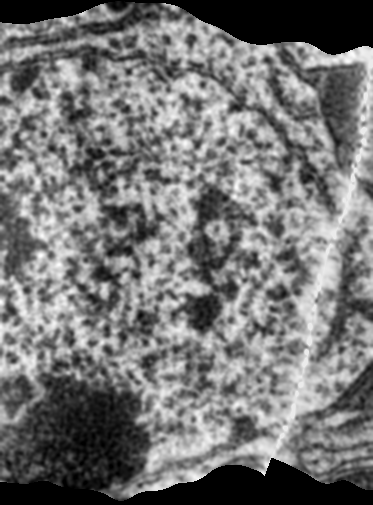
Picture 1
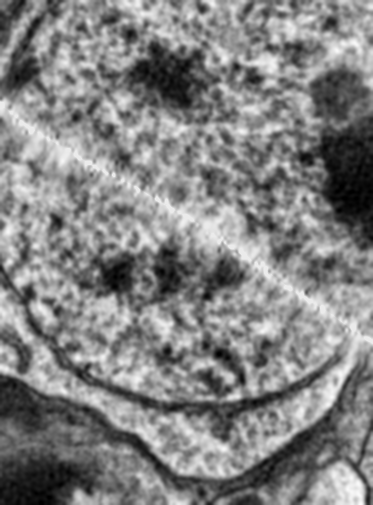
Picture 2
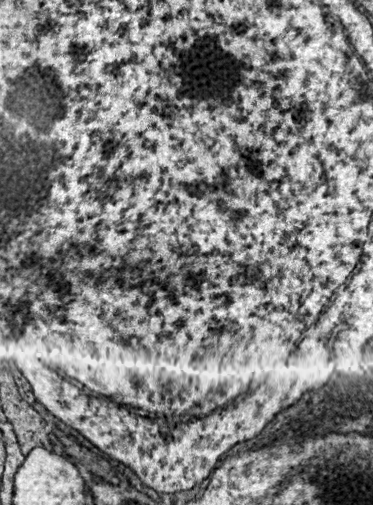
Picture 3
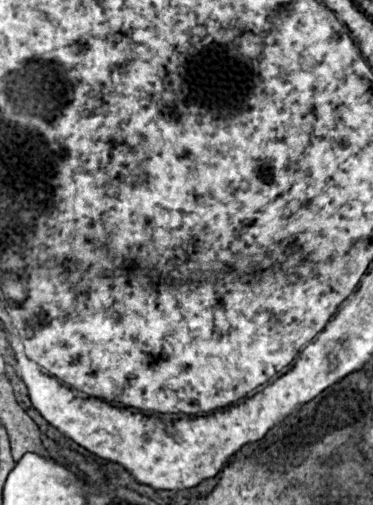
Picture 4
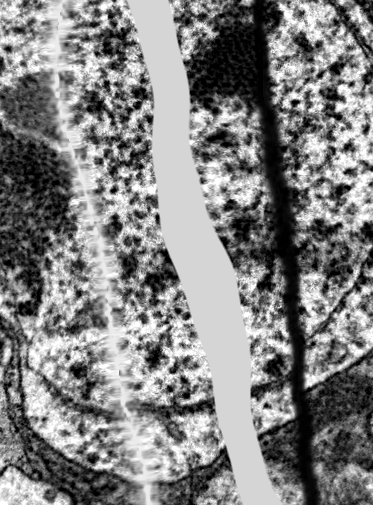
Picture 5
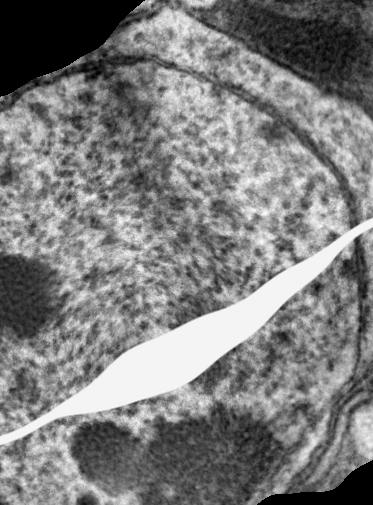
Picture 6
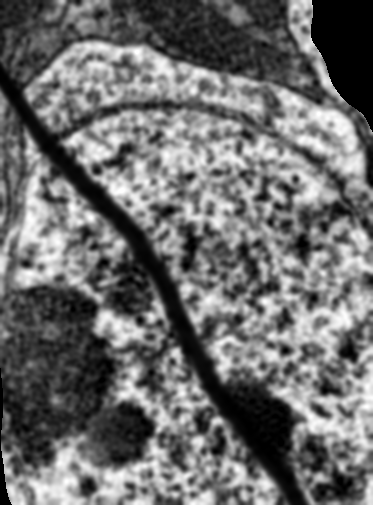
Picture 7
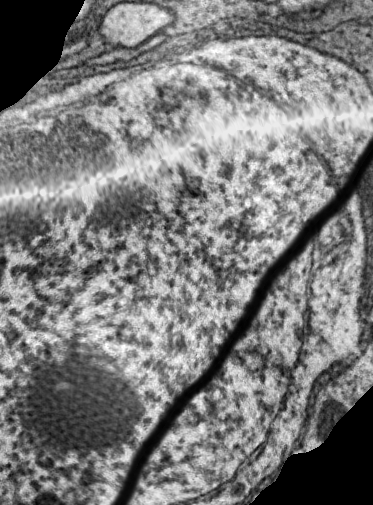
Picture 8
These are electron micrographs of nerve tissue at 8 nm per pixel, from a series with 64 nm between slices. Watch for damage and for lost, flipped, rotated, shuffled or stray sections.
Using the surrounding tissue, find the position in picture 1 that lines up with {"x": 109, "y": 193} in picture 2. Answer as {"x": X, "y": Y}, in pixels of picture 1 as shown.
{"x": 141, "y": 182}

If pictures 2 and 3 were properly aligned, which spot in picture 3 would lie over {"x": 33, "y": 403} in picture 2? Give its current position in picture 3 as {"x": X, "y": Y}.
{"x": 336, "y": 389}

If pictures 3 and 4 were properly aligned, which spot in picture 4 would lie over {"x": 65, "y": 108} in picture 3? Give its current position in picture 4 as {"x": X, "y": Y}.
{"x": 67, "y": 101}

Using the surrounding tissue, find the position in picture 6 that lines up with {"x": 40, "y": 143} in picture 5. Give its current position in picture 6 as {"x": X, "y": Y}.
{"x": 148, "y": 455}

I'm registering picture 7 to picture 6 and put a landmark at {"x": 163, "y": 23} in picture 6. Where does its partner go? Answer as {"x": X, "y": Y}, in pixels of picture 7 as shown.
{"x": 346, "y": 135}

